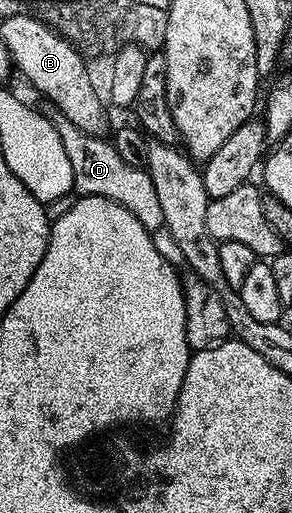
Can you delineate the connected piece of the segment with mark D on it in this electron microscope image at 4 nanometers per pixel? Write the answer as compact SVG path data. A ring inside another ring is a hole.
M51 110L48 116L60 135L64 150L68 153L68 160L72 163L73 190L79 196L95 195L108 201L116 201L124 205L128 213L135 215L146 226L147 231L161 232L164 227L164 214L160 209L159 198L156 197L155 186L152 185L152 177L148 171L128 165L128 161L124 161L120 158L120 153L116 153L114 144L109 138L89 135L76 129L76 125L72 125L72 121L68 121L68 117L64 117L58 111Z

